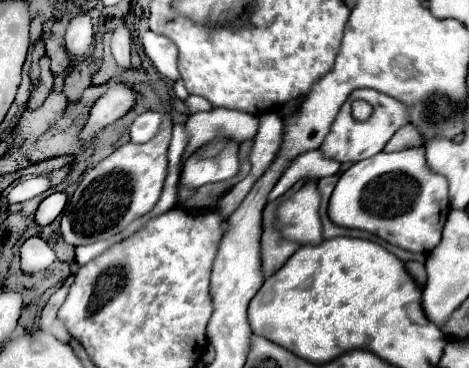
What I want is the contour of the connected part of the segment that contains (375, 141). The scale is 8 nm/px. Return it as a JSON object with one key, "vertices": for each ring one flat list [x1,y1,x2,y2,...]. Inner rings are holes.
{"vertices":[[360,88,360,90,354,90,348,96,348,100,342,104,336,120,330,126,328,136,324,138,324,142,320,146,320,152,326,158,336,160,336,162,360,162,360,160,366,160,366,158,378,154,380,150,384,150,384,146,392,138,392,134,398,128,402,128,404,124,408,124,408,110,400,100,396,100,396,98,388,96,388,94,382,94,378,90],[354,100,366,100,368,104,372,104,374,106,374,116,370,116,366,122,354,120,352,114,350,114,350,108,352,108]]}

